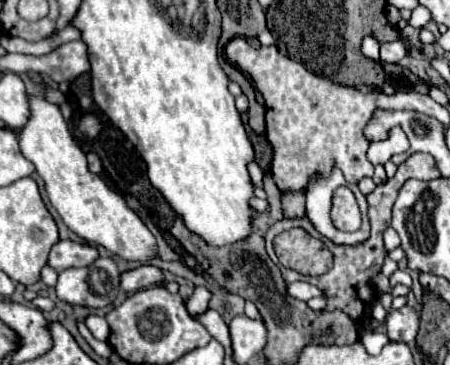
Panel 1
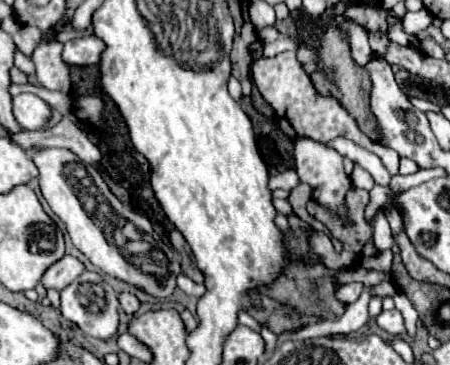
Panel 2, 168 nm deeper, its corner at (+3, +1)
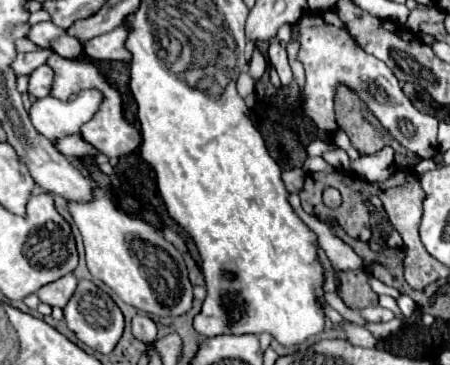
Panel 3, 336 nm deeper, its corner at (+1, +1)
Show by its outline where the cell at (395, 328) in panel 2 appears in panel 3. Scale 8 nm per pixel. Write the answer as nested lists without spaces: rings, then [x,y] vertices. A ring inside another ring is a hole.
[[[373,306],[373,308],[363,308],[361,310],[361,316],[369,322],[387,322],[387,320],[393,320],[395,314],[391,310],[385,310],[381,306]]]

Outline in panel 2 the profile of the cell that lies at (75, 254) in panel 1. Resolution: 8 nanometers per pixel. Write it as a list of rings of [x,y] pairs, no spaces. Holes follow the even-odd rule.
[[[65,256],[65,258],[61,258],[59,262],[55,262],[55,264],[43,274],[41,284],[43,284],[47,290],[53,288],[53,290],[61,292],[61,290],[67,288],[83,270],[85,270],[85,266],[83,266],[77,258]]]

